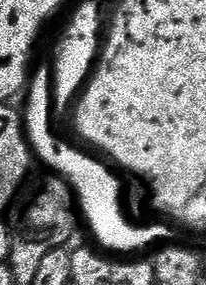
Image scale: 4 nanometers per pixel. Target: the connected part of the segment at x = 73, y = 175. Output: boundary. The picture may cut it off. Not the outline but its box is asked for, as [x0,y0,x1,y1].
[23,108,175,256]

